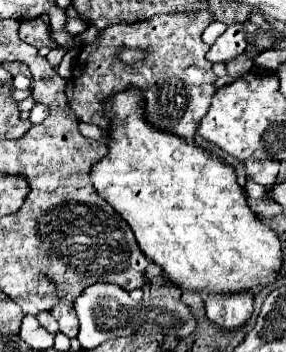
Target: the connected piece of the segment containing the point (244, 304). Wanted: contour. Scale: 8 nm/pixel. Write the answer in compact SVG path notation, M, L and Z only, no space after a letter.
M209 294L205 300L209 320L225 330L233 330L245 324L253 312L253 294Z

